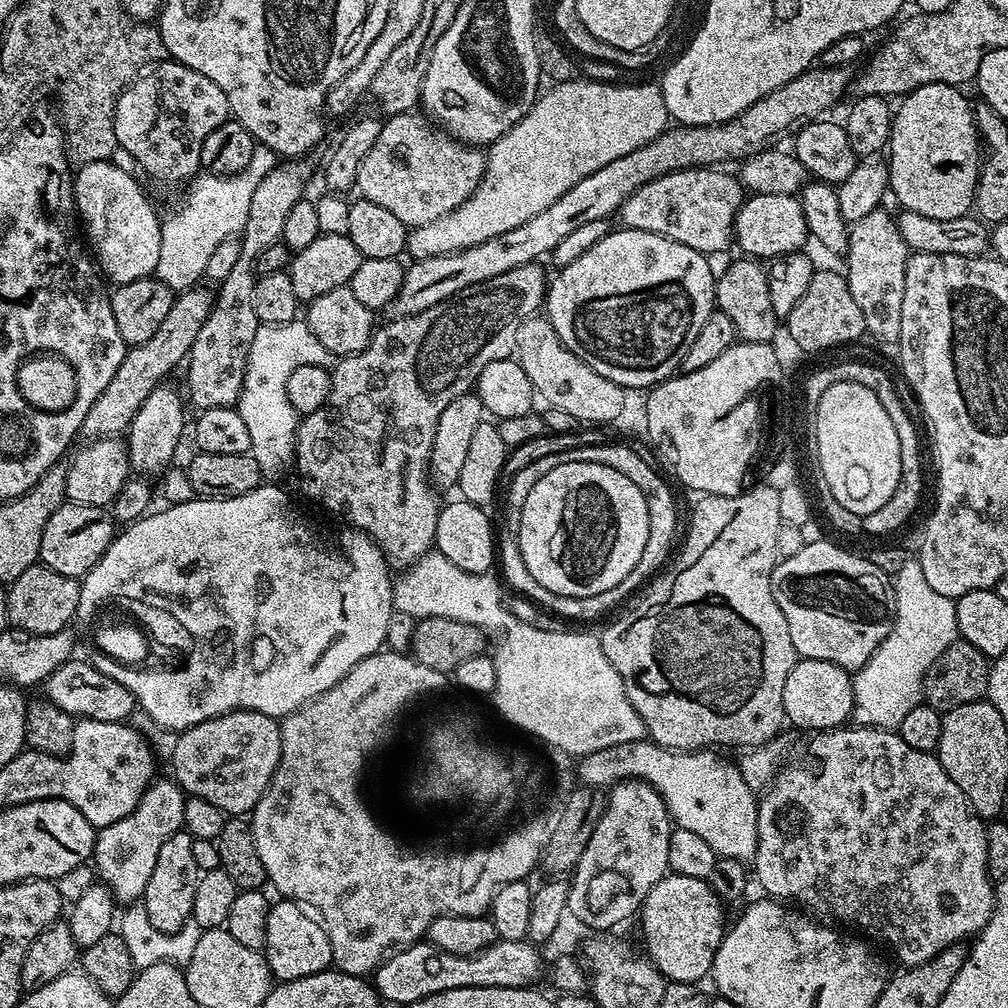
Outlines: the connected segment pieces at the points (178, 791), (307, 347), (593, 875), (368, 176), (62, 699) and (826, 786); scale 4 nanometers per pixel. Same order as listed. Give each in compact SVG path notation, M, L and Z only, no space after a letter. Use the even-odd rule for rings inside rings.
M157 779L144 791L138 806L126 818L114 822L110 826L99 829L96 834L94 849L94 871L99 883L107 884L112 890L112 899L120 906L132 906L143 897L146 882L150 882L150 874L154 871L154 862L158 862L158 850L162 850L162 842L170 834L181 831L184 826L184 802L186 793L175 779Z
M300 318L285 324L261 324L254 334L254 342L250 342L238 411L242 414L242 422L246 422L246 430L250 430L251 453L256 456L265 477L276 478L294 460L298 413L294 406L290 406L290 398L286 398L286 378L290 378L291 372L298 366L332 366L337 360L333 352L326 350L326 346L322 346L322 342L310 334L307 323Z
M622 780L611 785L602 818L598 818L598 826L594 826L594 834L590 834L590 842L586 842L586 850L582 850L582 858L570 876L570 912L586 927L592 928L588 930L612 930L615 929L612 928L615 924L620 924L631 916L633 919L643 906L646 894L654 890L654 886L662 877L669 875L670 834L673 827L666 802L662 802L654 786L650 786L645 780Z
M415 111L403 112L381 123L370 154L358 166L355 186L363 199L390 210L409 230L426 226L466 202L482 178L486 159L479 147L432 132L433 121L427 115L416 115Z
M73 658L58 666L58 670L54 670L54 674L50 674L50 678L44 681L42 691L49 703L73 718L118 724L127 721L134 709L132 692L126 690L126 686L114 682L110 674L102 674L102 670L95 668L87 659Z
M841 726L827 732L817 732L809 740L812 741L808 744L808 752L812 757L801 764L792 764L789 768L781 767L758 800L758 846L754 857L754 876L755 879L756 876L760 879L761 886L768 891L765 893L796 906L816 904L818 911L829 912L830 915L853 924L857 933L873 941L885 940L892 947L893 954L908 968L930 962L942 950L963 945L963 940L971 941L979 936L990 922L996 905L994 881L988 874L988 830L985 821L970 806L966 794L958 790L958 782L954 782L954 778L946 774L939 755L906 746L899 731L887 728Z

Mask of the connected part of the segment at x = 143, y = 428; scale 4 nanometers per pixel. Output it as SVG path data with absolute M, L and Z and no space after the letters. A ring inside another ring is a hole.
M159 386L149 394L126 429L128 467L140 478L156 478L167 472L180 448L180 435L184 432L185 401L182 396L180 401L180 396L174 389L166 387Z

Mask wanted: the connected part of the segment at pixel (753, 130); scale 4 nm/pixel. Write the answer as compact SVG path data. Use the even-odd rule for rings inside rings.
M813 66L798 78L786 82L786 86L766 94L766 98L754 102L754 106L724 124L669 127L646 146L626 154L626 158L614 158L610 166L602 166L602 170L594 170L594 174L582 178L578 186L570 186L570 190L566 190L566 194L562 194L558 202L546 206L542 214L534 214L534 218L522 222L522 226L514 226L514 230L506 230L506 234L498 234L498 238L478 242L478 246L470 246L461 252L409 263L404 270L402 286L391 302L391 311L394 310L396 316L418 314L458 294L458 290L466 290L466 286L486 282L486 278L498 278L498 274L506 274L506 270L514 270L518 266L526 266L547 257L554 246L558 246L558 242L566 238L566 234L586 222L608 220L611 212L612 215L617 213L634 190L646 186L646 182L654 178L683 168L716 166L719 165L719 160L739 162L779 145L780 139L787 132L795 134L805 124L821 119L827 113L824 112L827 108L834 107L843 98L844 91L850 88L848 74L848 68ZM680 151L684 151L684 157L676 160Z

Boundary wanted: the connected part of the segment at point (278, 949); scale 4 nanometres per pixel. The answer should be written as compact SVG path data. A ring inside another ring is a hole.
M280 898L277 901L268 909L266 942L262 949L273 977L277 981L287 982L329 971L333 963L330 938L326 938L326 930L322 930L314 918L306 918L304 909L293 900Z

